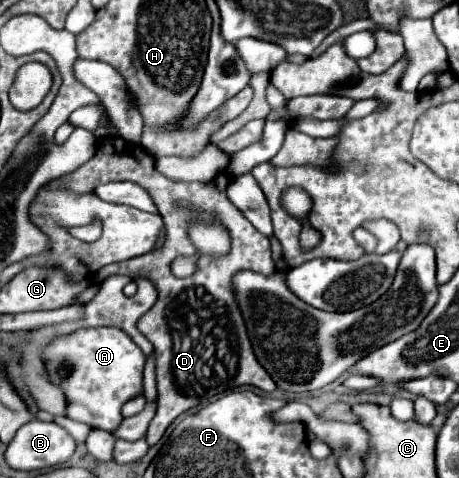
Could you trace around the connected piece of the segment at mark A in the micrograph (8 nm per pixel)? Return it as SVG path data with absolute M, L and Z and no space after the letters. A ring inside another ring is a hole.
M79 329L71 335L57 337L45 349L43 357L51 381L65 389L67 417L89 427L105 429L111 433L117 431L119 423L123 421L123 403L143 393L145 355L121 329Z

